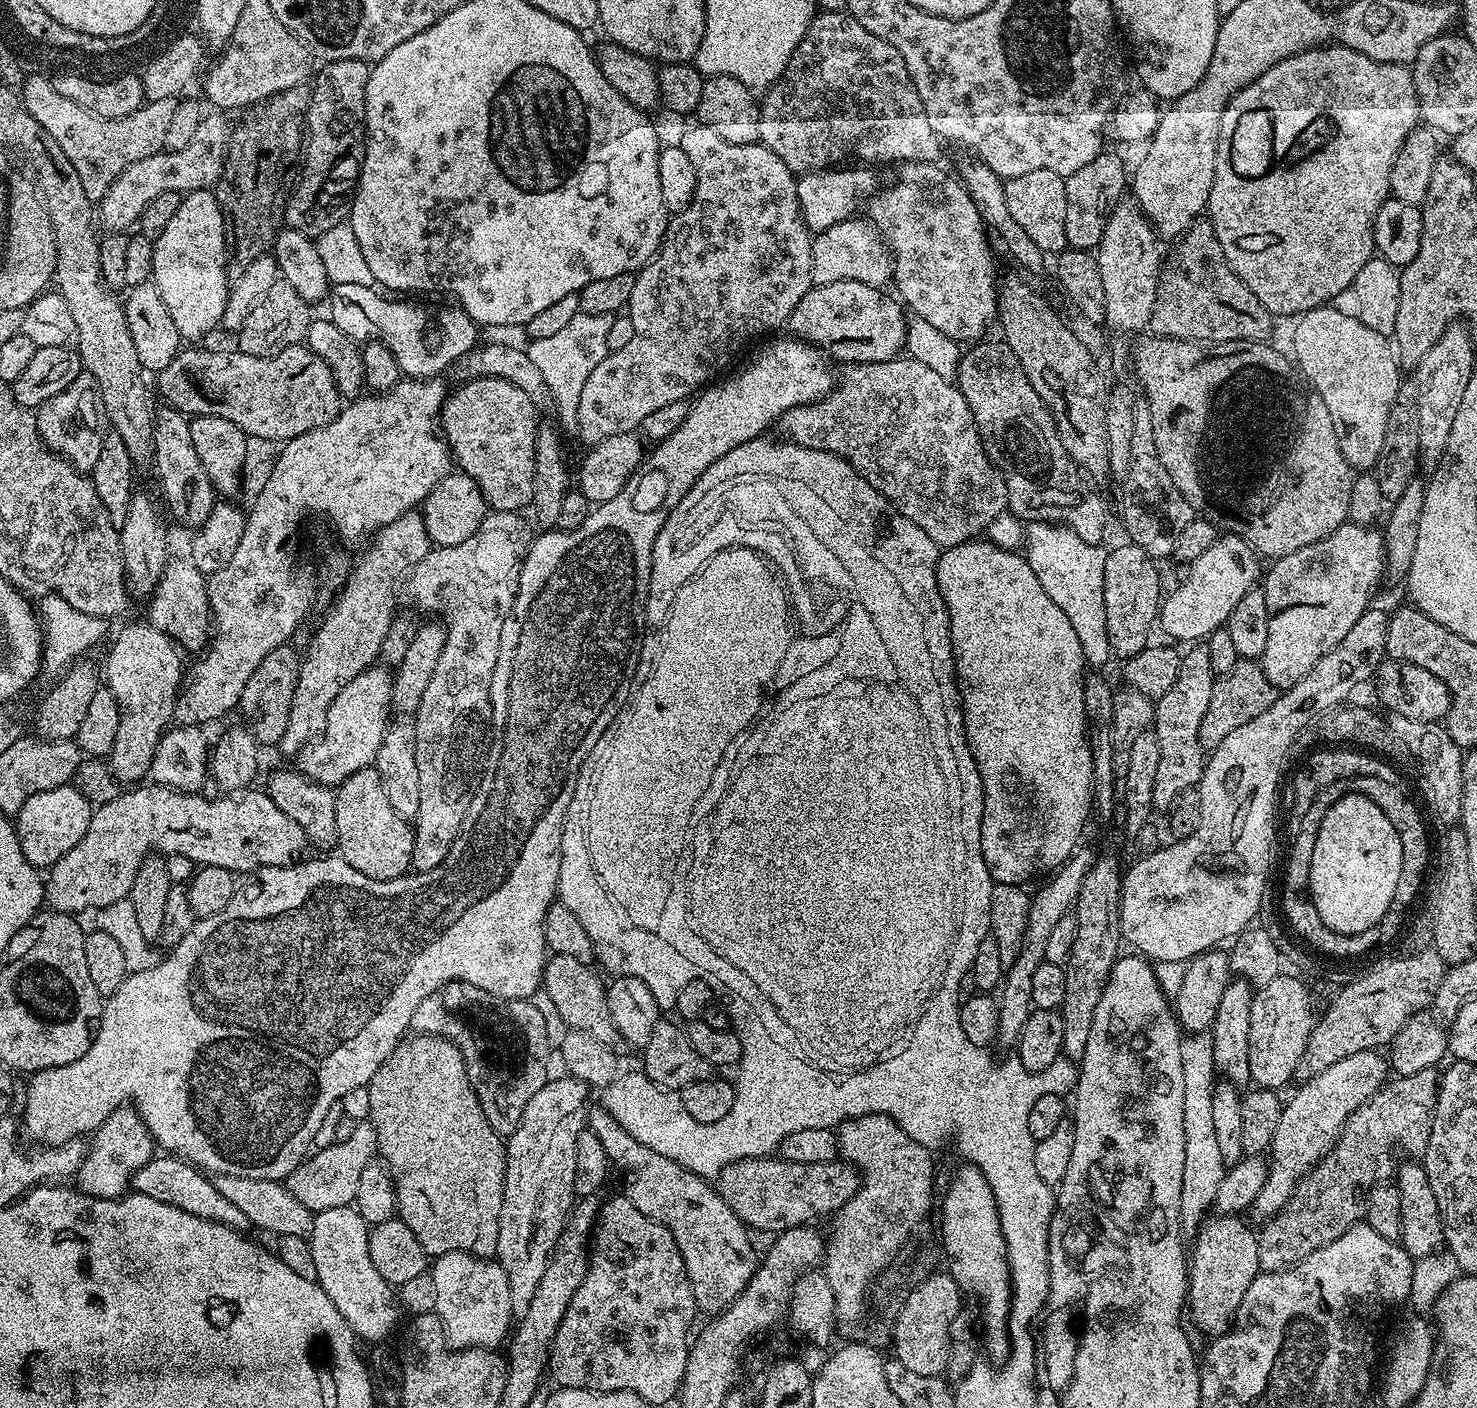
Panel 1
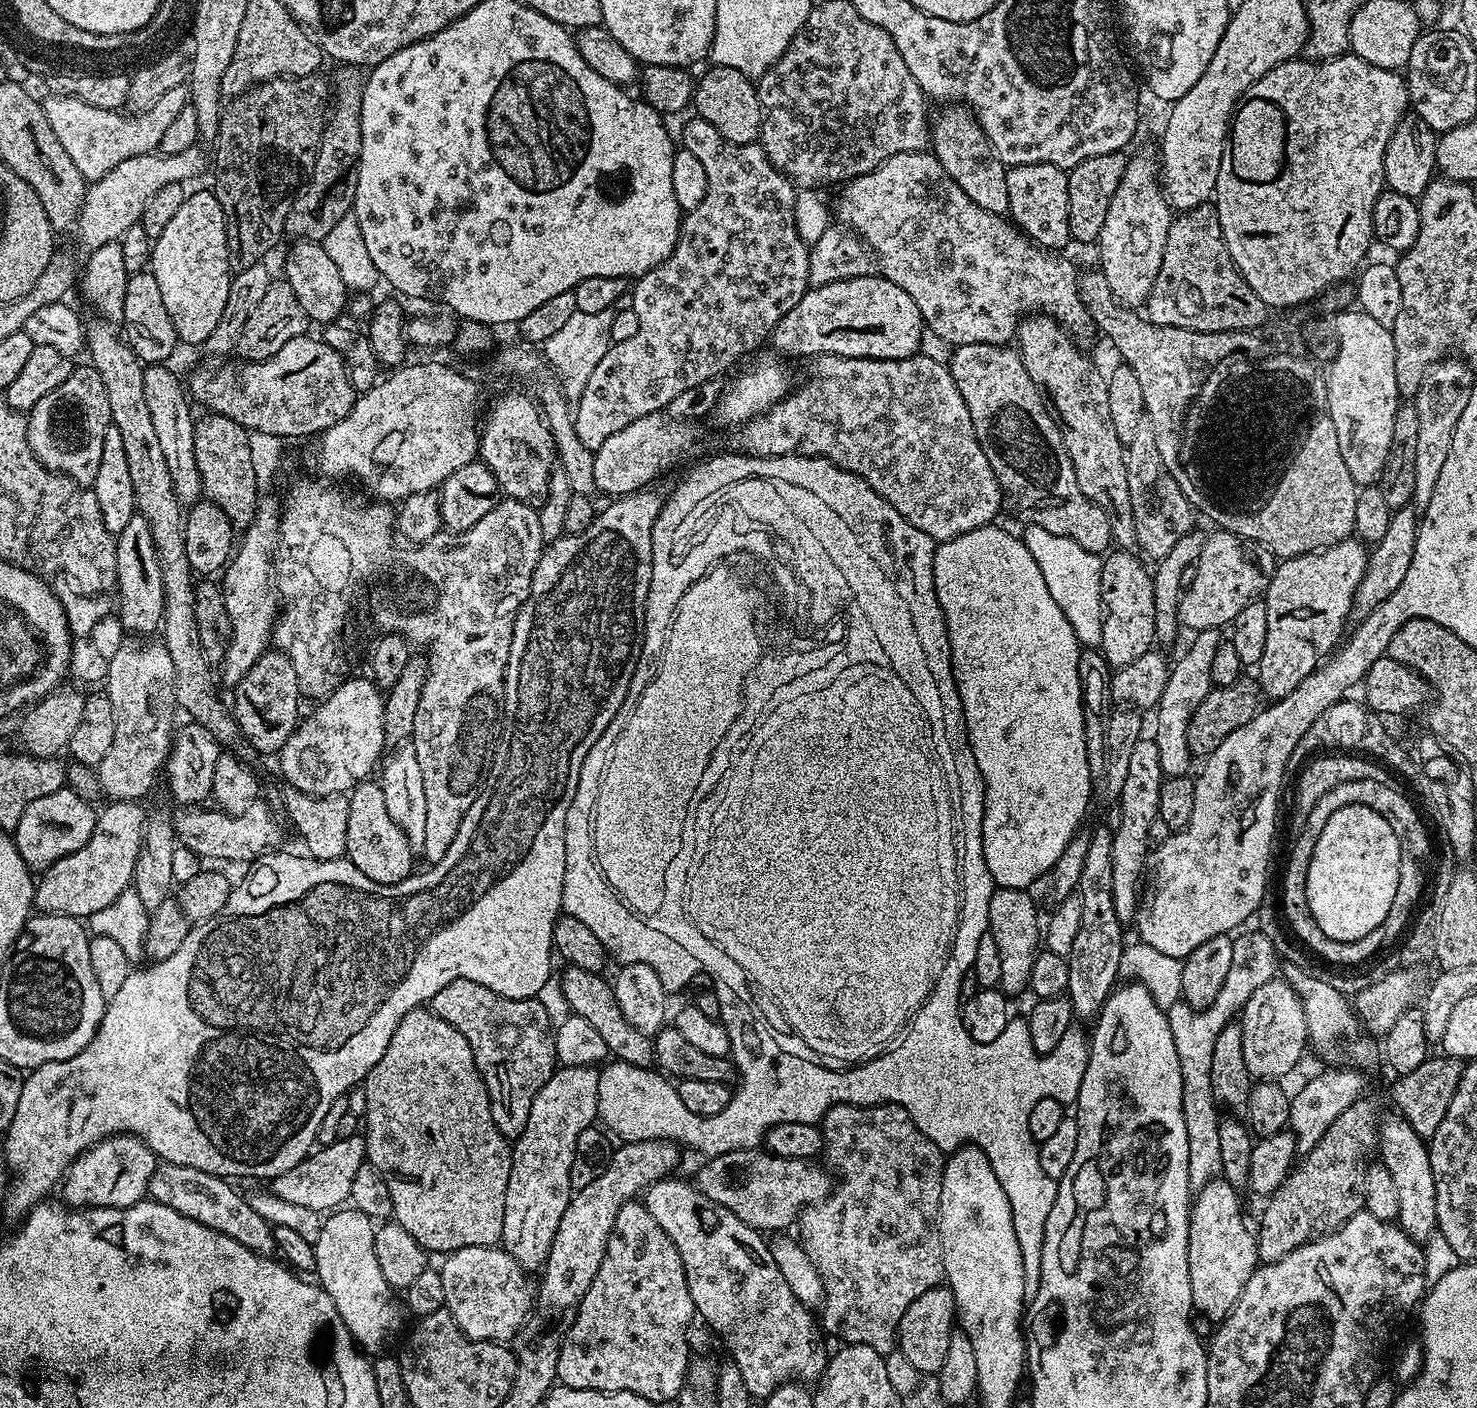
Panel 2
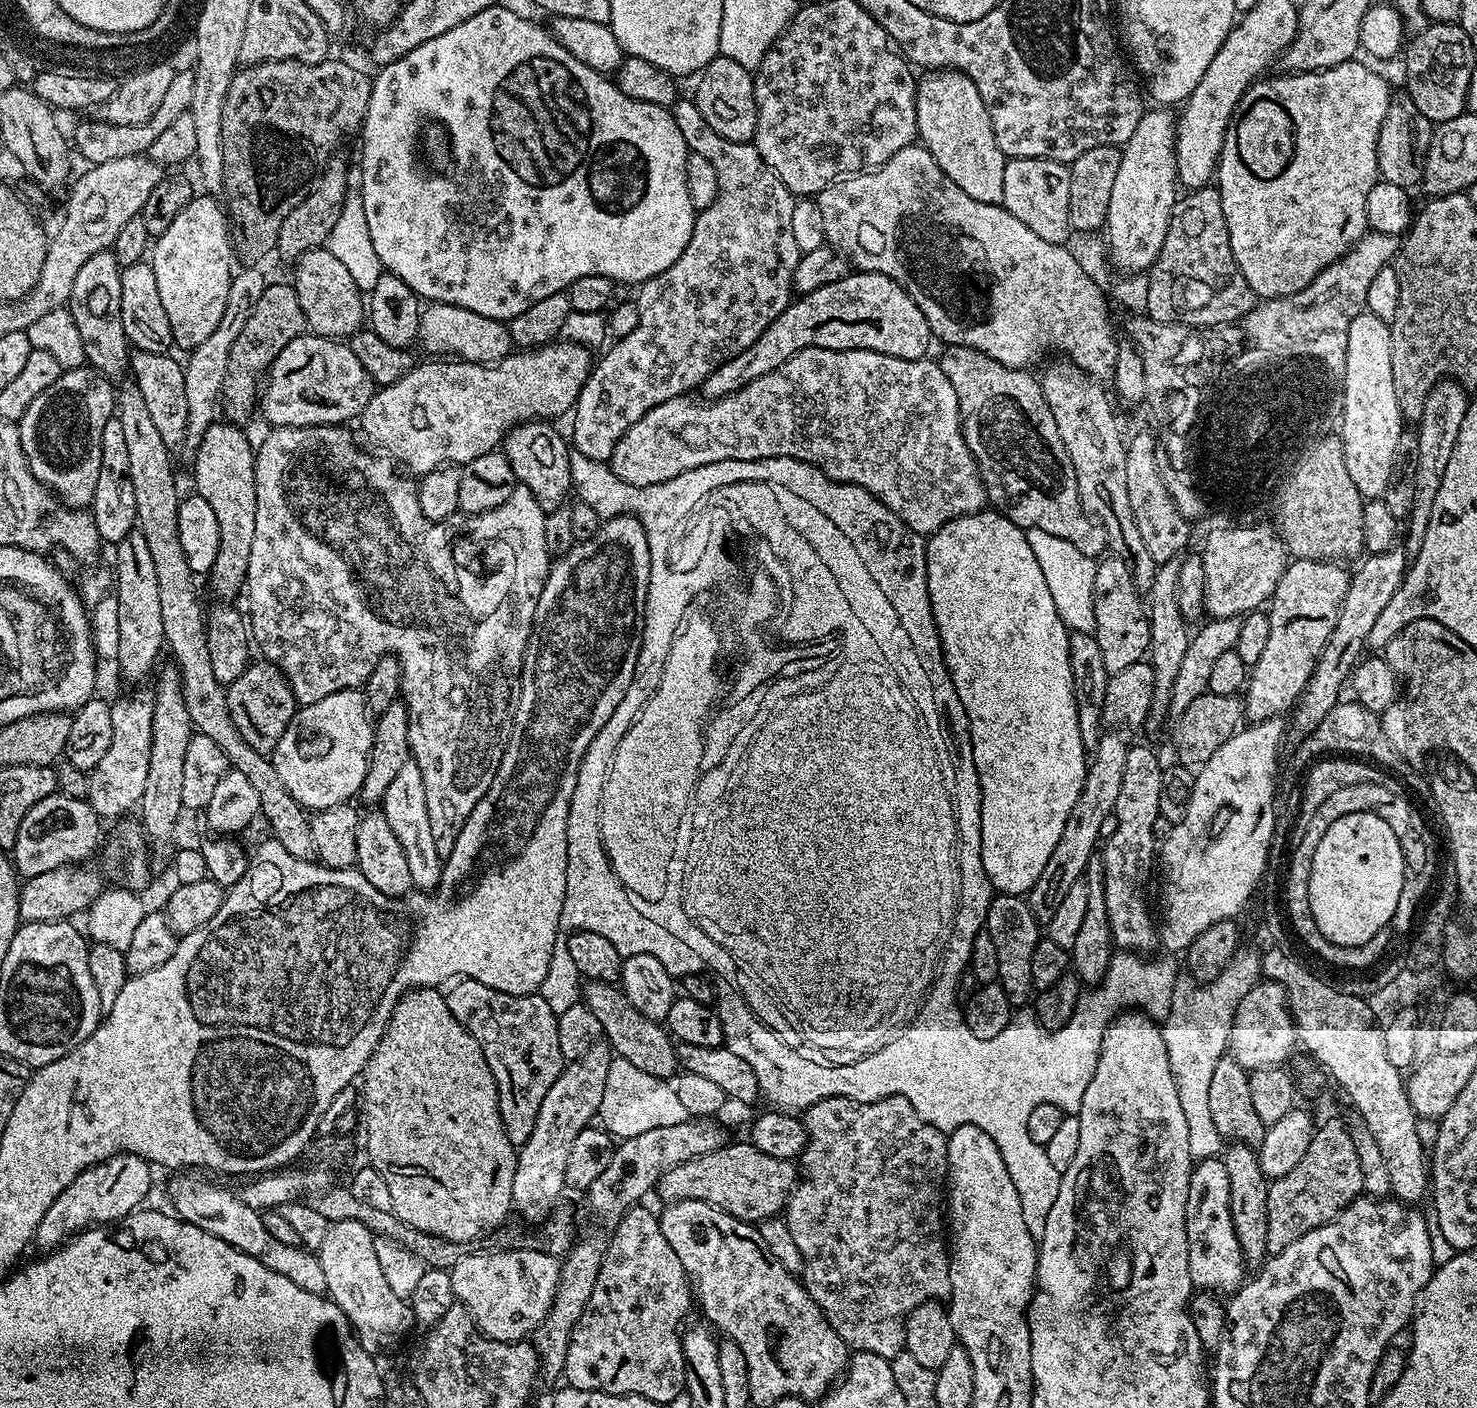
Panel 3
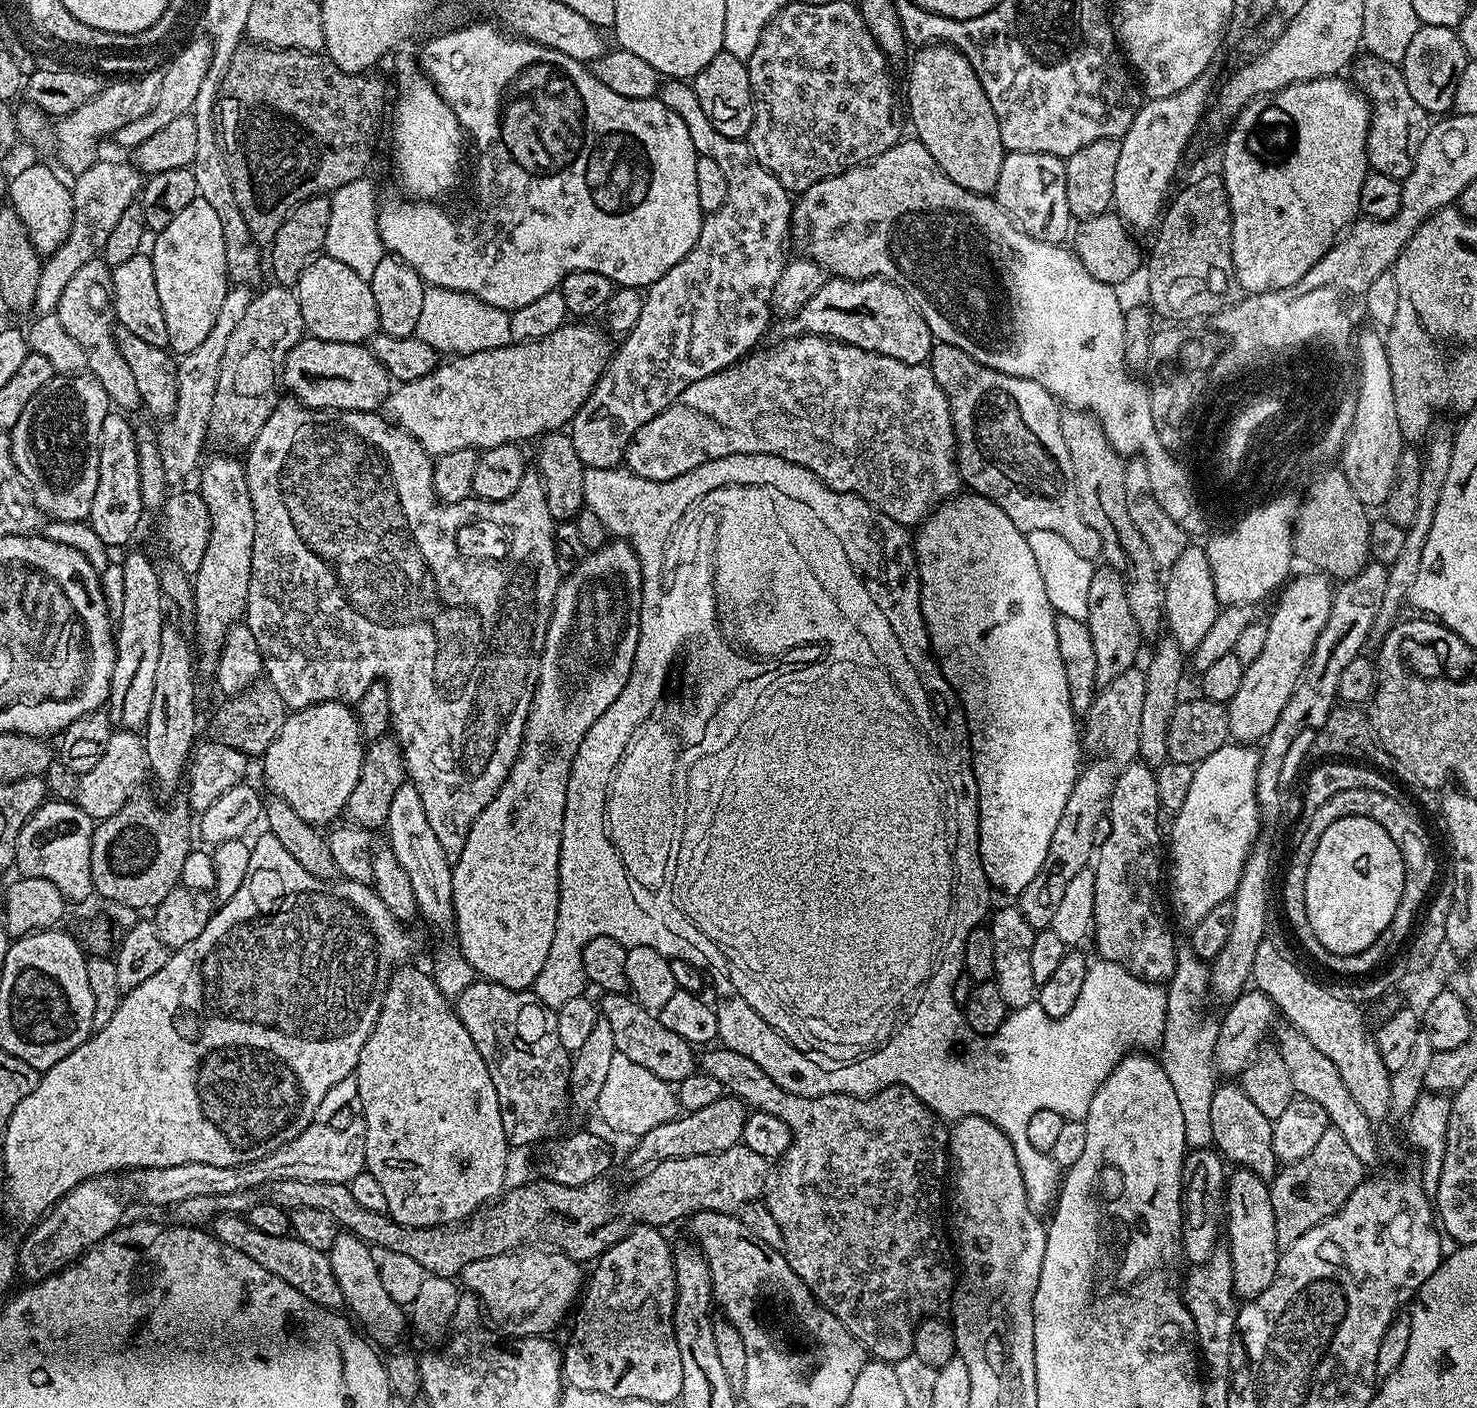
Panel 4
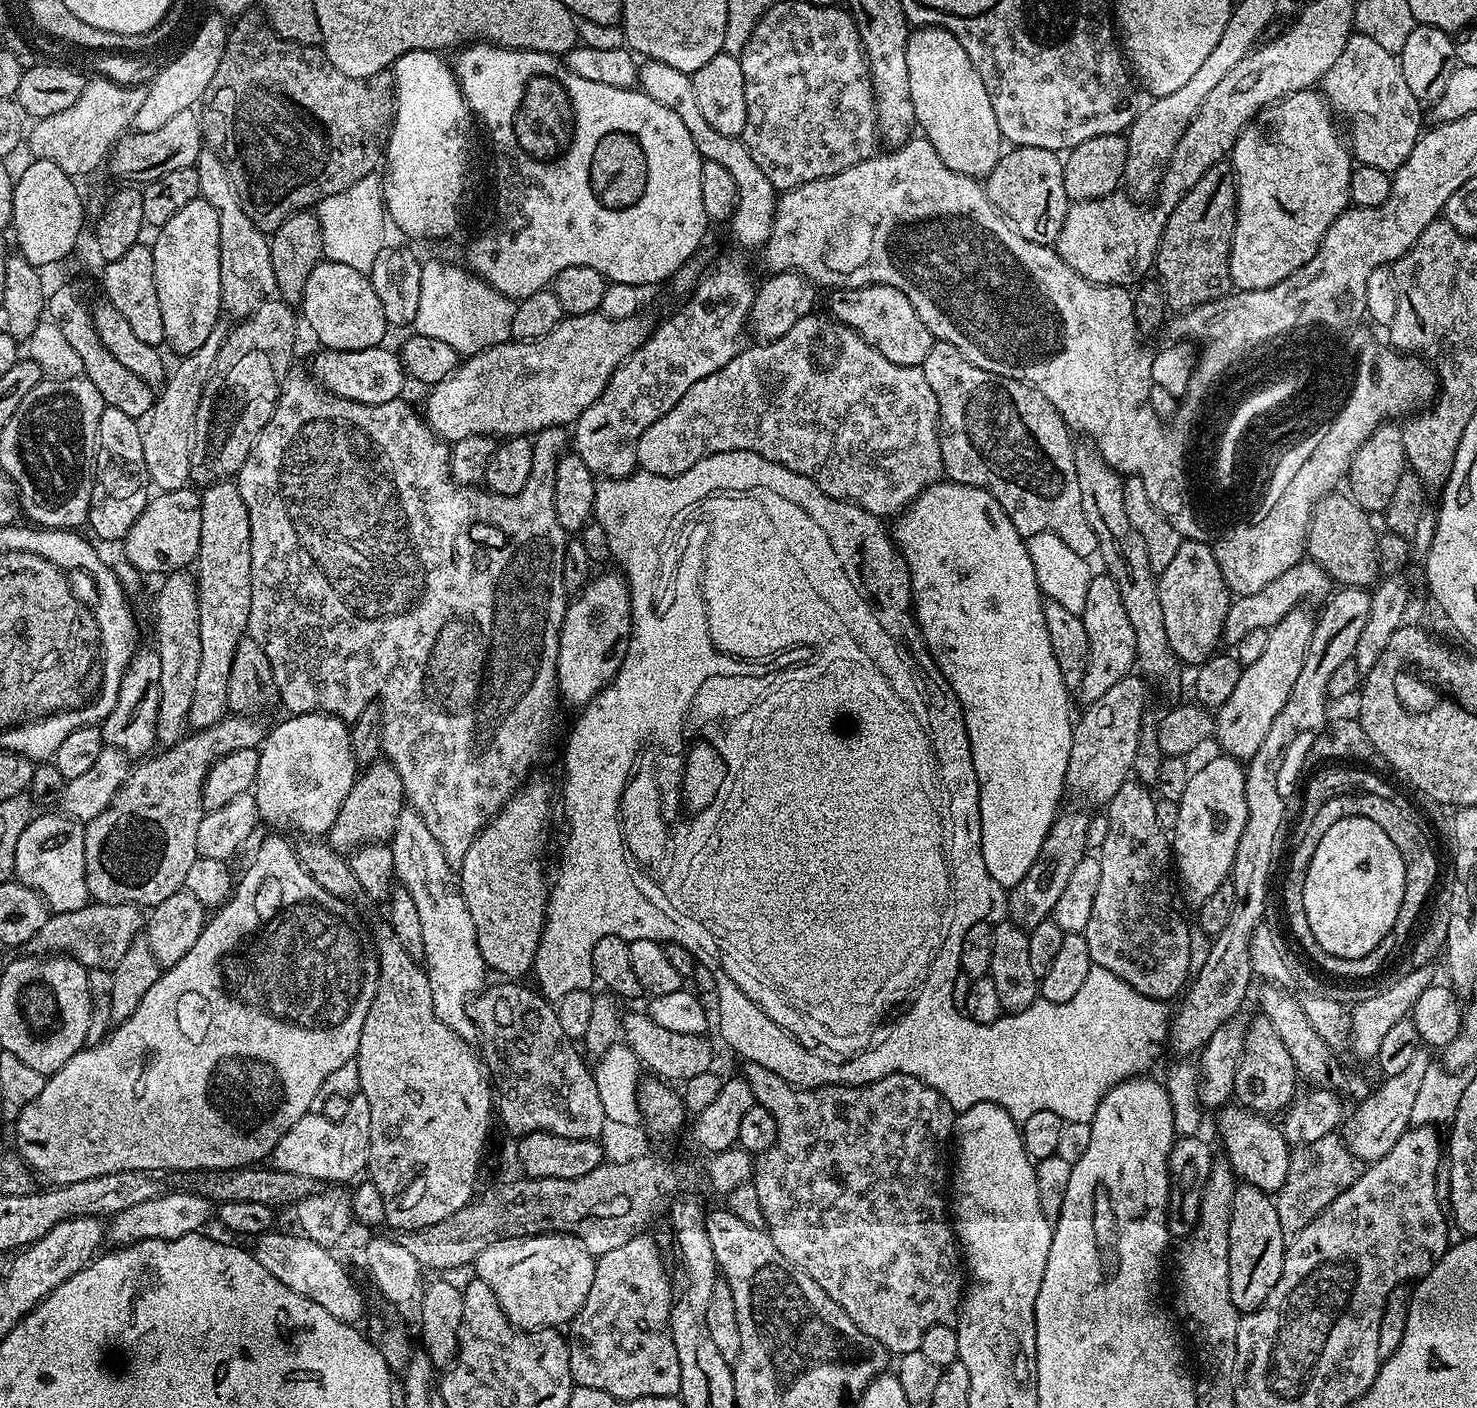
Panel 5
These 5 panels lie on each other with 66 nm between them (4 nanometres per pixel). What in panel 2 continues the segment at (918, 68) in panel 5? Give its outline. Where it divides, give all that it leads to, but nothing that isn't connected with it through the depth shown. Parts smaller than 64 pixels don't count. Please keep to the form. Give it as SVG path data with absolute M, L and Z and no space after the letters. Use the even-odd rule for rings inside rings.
M958 106L933 119L930 126L930 148L939 164L956 182L959 188L975 205L994 216L1007 215L1009 210L1009 194L1007 193L1007 167L992 154L991 144L986 140L984 131L975 117Z

